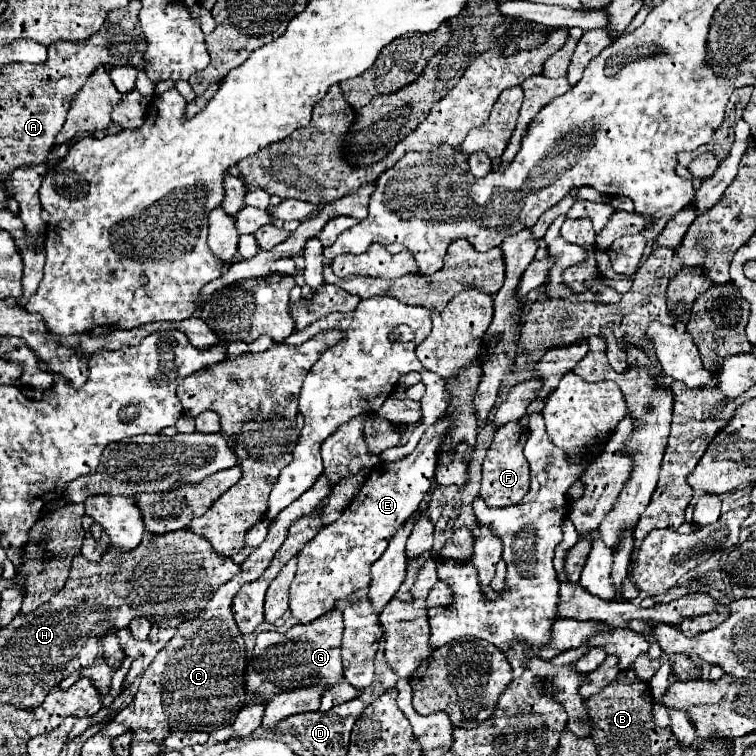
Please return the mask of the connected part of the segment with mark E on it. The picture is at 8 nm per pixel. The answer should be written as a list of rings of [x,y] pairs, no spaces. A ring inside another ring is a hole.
[[[437,421],[421,437],[415,451],[401,461],[377,465],[349,507],[335,523],[325,525],[299,553],[297,575],[289,589],[289,611],[299,623],[311,623],[335,609],[339,599],[347,599],[371,581],[371,565],[387,549],[391,533],[401,529],[417,513],[427,491],[435,483],[435,465],[441,441],[449,429],[447,421]]]

